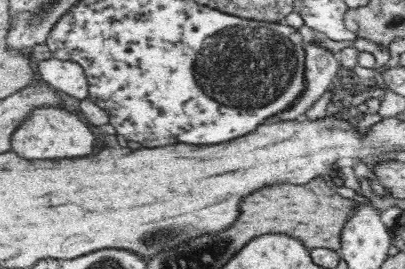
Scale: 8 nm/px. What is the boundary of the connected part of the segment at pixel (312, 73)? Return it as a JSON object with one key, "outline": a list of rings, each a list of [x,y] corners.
{"outline":[[[315,45],[304,46],[304,80],[305,88],[287,108],[272,114],[271,122],[285,122],[303,117],[304,112],[313,106],[323,94],[332,89],[333,80],[337,74],[337,60],[334,54]]]}

